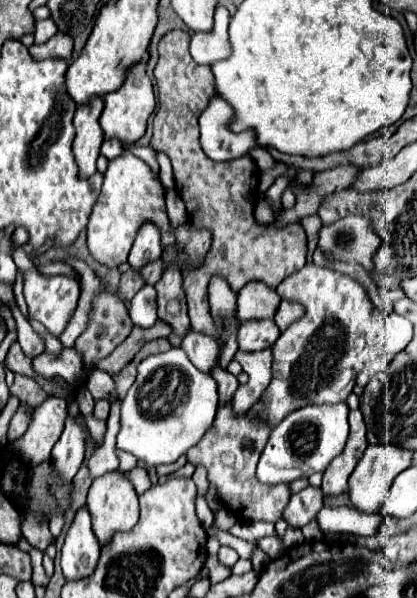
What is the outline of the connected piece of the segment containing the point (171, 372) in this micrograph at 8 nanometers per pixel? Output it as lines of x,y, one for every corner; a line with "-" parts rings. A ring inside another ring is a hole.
182,349
152,355
138,365
138,377
122,399
116,447
132,453
148,467
174,463
208,431
214,421
216,407
216,381
198,371

